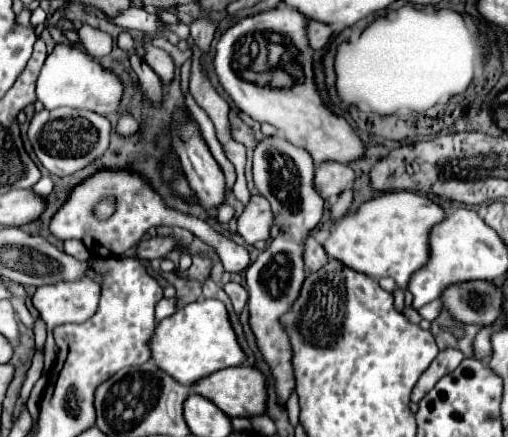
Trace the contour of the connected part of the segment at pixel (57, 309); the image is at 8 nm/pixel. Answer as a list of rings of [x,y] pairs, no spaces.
[[[81,277],[81,279],[75,279],[75,281],[59,281],[55,285],[43,285],[43,287],[39,287],[35,291],[33,305],[37,307],[41,319],[47,323],[47,338],[44,352],[44,370],[46,372],[49,373],[53,369],[57,353],[59,352],[53,338],[55,327],[63,325],[63,323],[83,323],[83,321],[87,321],[95,313],[95,309],[97,309],[99,295],[101,295],[101,287],[91,277]]]

